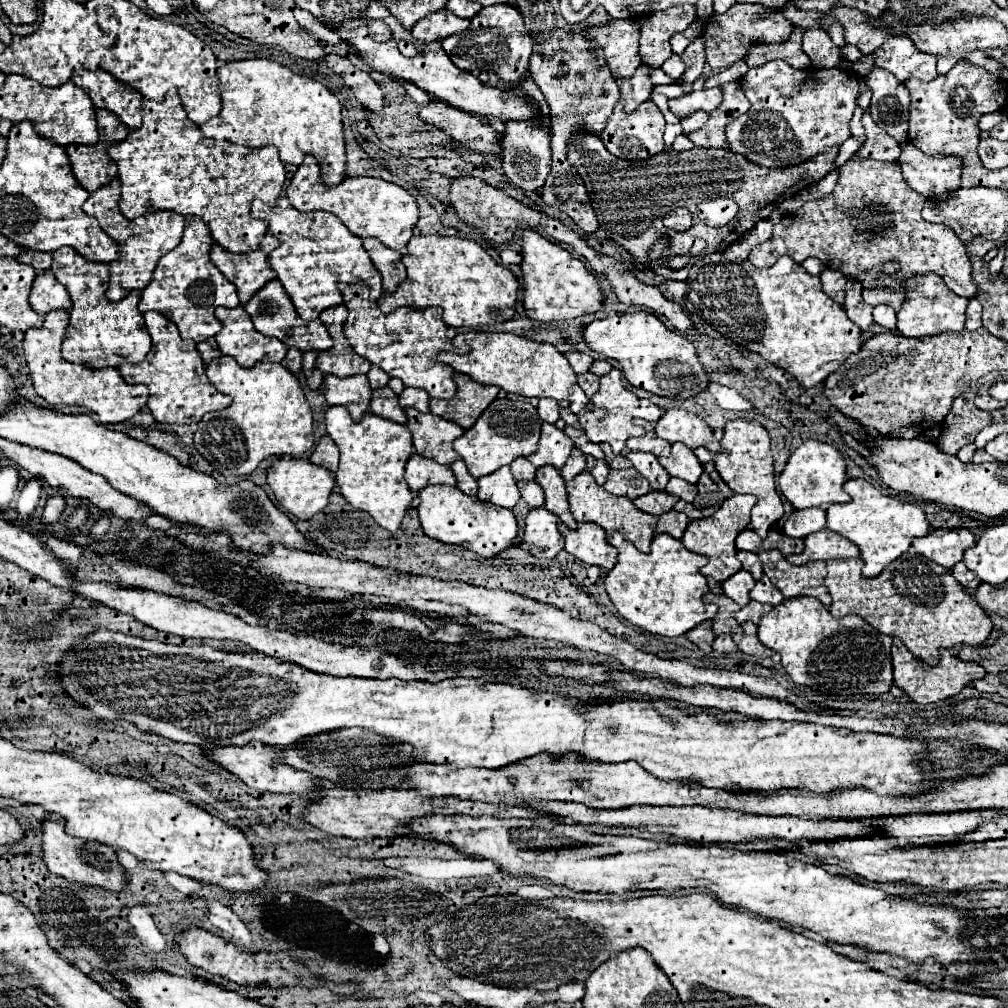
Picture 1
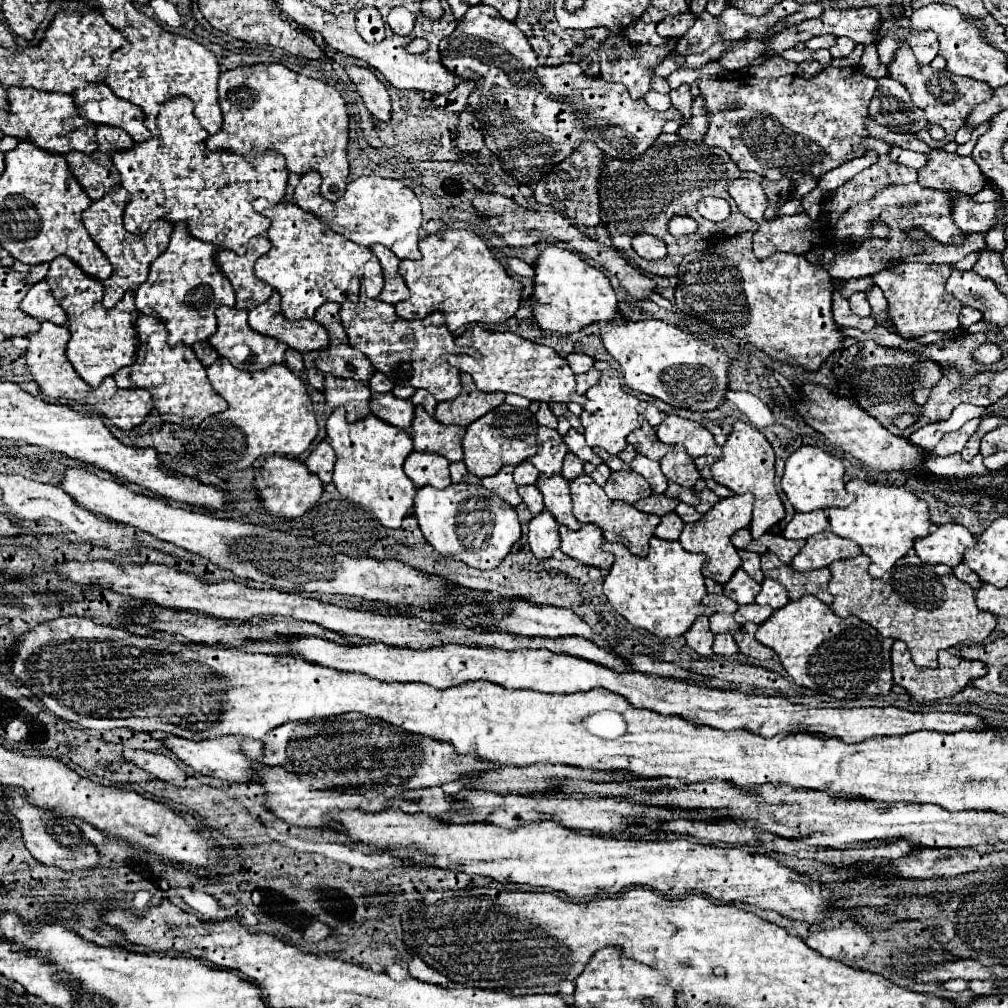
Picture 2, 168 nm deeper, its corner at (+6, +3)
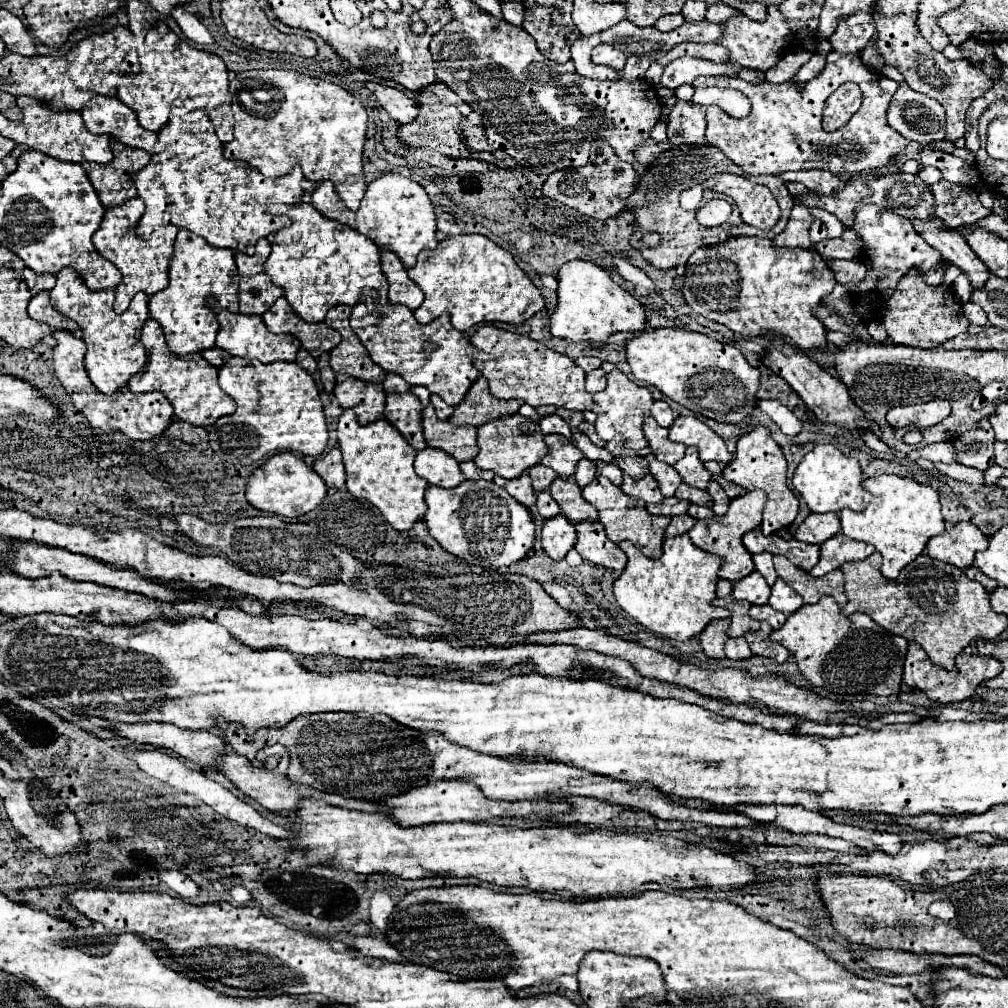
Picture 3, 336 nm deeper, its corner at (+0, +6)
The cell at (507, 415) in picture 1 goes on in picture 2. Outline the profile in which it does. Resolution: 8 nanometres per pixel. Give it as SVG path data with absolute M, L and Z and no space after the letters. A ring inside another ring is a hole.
M493 409L467 427L467 433L463 437L463 451L465 451L463 463L467 465L469 473L477 477L491 477L497 475L499 469L505 465L519 465L537 453L537 427L539 425L535 421L535 415L529 409L511 411L511 413L501 411L501 419L499 419L499 409Z

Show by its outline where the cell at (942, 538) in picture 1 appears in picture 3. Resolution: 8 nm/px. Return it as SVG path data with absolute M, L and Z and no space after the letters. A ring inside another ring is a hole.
M957 522L939 534L937 538L929 540L927 554L941 562L949 562L957 568L967 568L973 564L977 552L987 548L987 536L971 522Z

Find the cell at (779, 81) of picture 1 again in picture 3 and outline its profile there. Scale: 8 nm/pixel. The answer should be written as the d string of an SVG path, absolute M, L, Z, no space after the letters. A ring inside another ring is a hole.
M835 50L827 56L827 66L819 76L805 84L795 84L787 80L783 84L761 82L749 84L741 78L729 76L701 76L693 82L699 86L719 86L741 90L749 102L751 112L747 118L733 118L723 112L719 106L707 108L707 142L721 148L727 158L743 168L745 174L771 174L797 172L797 170L829 170L833 174L851 174L863 172L869 168L881 168L889 162L891 156L901 154L907 146L907 140L897 134L887 124L887 106L899 86L895 80L887 80L883 74L871 72L859 58L859 54L837 54ZM845 80L857 82L863 92L861 108L857 110L857 122L847 122L835 132L825 132L821 126L825 100L837 90Z

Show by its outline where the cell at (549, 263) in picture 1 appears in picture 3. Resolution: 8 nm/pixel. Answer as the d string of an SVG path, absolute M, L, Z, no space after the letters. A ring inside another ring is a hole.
M589 260L565 262L557 272L557 306L551 314L551 334L557 338L581 342L605 342L609 334L625 330L637 332L645 330L645 310L643 306L621 286L617 286L609 272L599 268Z

